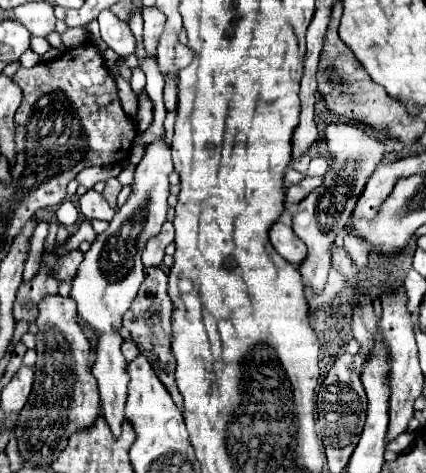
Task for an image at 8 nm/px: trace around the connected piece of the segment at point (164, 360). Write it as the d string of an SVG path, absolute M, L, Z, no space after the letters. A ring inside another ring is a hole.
M145 266L145 280L129 308L123 316L123 326L131 332L131 340L137 344L139 352L149 358L151 364L155 366L155 372L159 380L165 384L169 394L173 396L173 402L177 408L183 408L183 398L177 390L173 370L175 370L175 360L171 354L171 300L167 296L167 274L159 266Z

